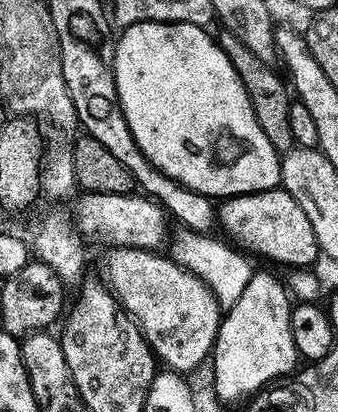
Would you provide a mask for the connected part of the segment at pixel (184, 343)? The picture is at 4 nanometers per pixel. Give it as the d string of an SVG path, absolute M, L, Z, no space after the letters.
M111 248L106 257L105 284L113 293L119 306L138 325L138 331L145 337L155 358L167 370L179 375L190 375L190 372L211 356L214 341L218 338L220 306L209 288L194 273L188 273L180 265L165 256L144 249Z

